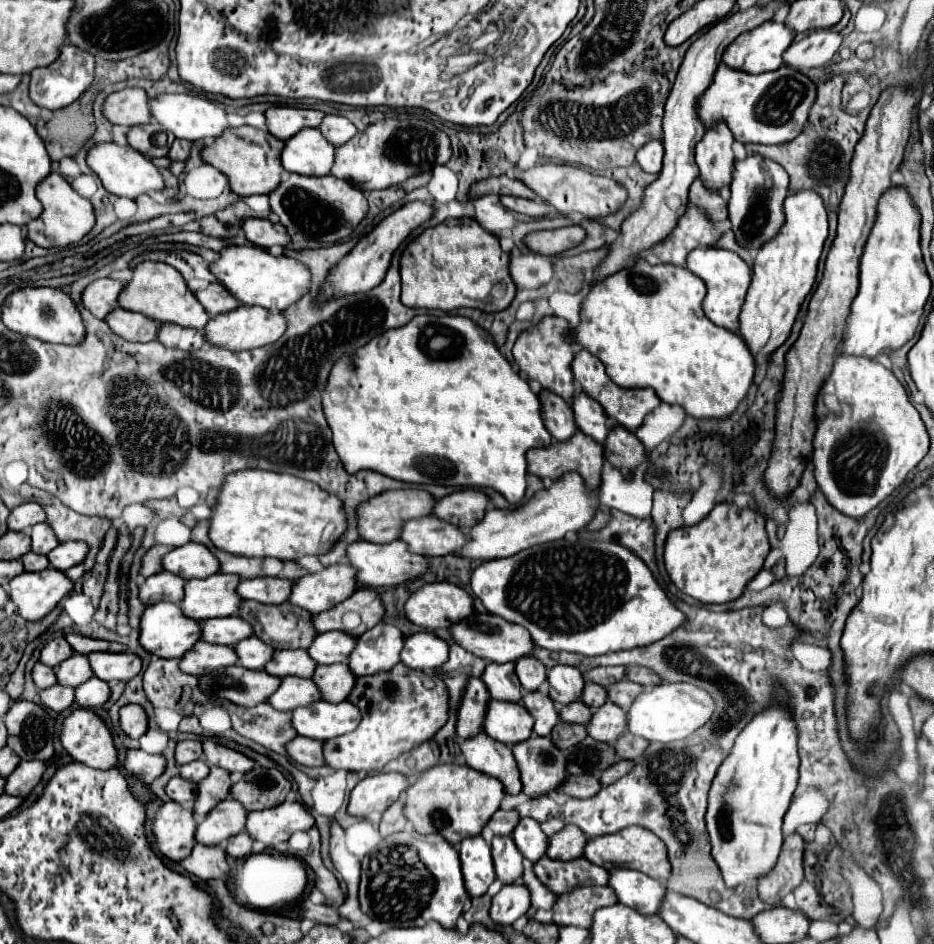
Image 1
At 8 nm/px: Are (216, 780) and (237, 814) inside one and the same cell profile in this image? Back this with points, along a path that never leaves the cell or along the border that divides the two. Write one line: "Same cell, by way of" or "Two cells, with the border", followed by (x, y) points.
Two cells, with the border (198, 822), (204, 821), (207, 818), (207, 815), (221, 801), (228, 799), (228, 796), (230, 796)

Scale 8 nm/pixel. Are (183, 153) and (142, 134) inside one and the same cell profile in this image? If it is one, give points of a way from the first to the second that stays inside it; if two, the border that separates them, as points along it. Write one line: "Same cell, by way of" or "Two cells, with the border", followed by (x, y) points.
Two cells, with the border (167, 156), (167, 153), (169, 152), (169, 149), (171, 148), (171, 145), (173, 144), (173, 141), (176, 138)

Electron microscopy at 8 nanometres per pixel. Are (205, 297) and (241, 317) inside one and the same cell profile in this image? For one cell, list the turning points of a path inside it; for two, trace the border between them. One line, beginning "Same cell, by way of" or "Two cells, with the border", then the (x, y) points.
Two cells, with the border (210, 318), (216, 317), (217, 315), (220, 315), (221, 313), (227, 311), (232, 311), (233, 309), (240, 307), (242, 304)

